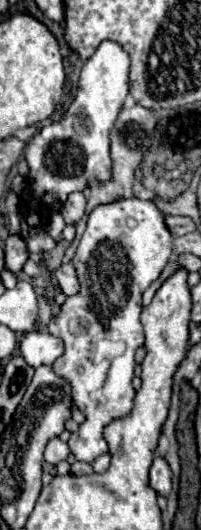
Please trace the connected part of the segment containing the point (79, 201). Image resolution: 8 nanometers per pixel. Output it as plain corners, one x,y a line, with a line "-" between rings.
73,192
61,208
65,224
77,224
85,214
85,196
81,192

